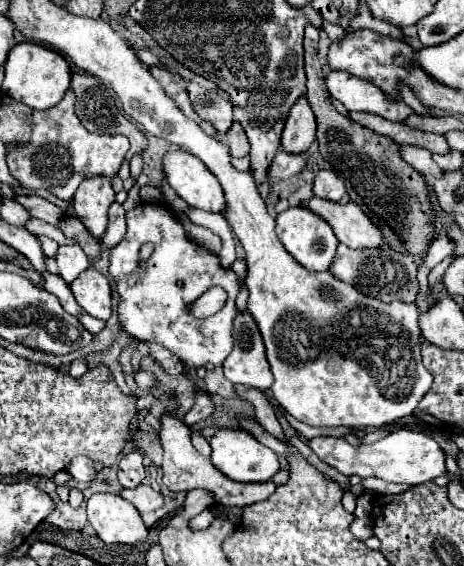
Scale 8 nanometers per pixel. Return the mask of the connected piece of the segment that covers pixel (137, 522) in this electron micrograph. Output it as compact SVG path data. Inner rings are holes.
M92 494L88 500L88 522L106 544L138 546L148 540L148 526L138 510L118 494Z

